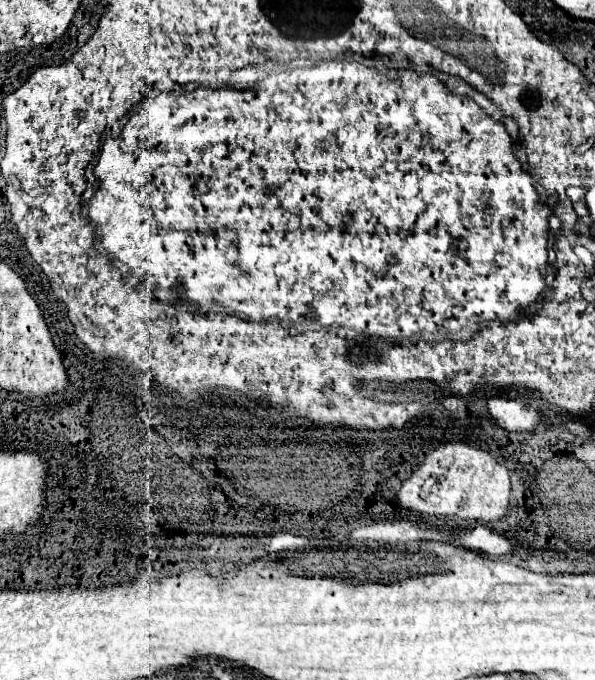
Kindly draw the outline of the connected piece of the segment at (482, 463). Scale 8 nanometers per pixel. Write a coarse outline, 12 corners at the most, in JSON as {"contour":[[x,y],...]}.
{"contour":[[440,444],[402,484],[406,510],[504,518],[510,476],[492,454]]}

